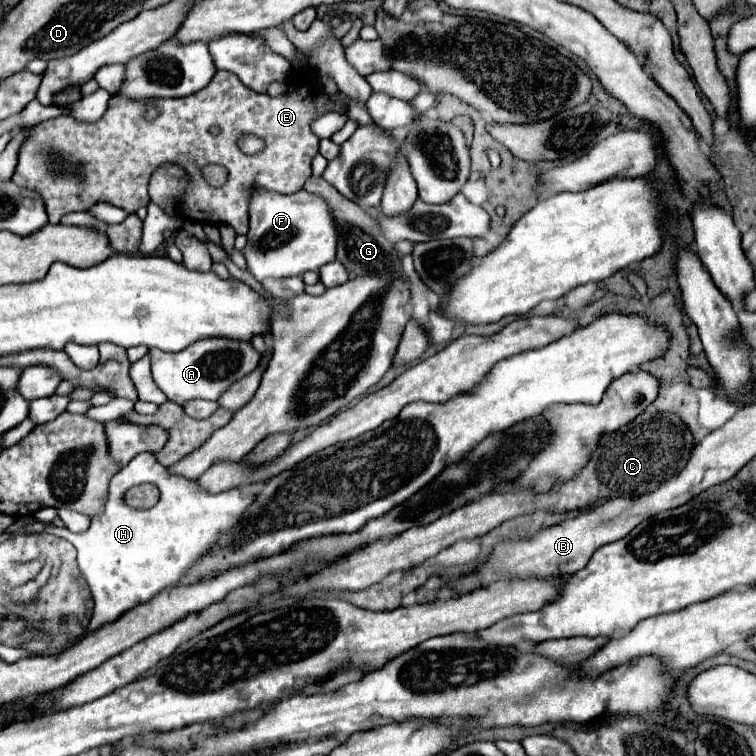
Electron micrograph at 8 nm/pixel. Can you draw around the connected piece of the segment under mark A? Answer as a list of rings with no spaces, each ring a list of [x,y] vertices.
[[[200,339],[178,353],[164,353],[160,349],[148,351],[152,359],[152,377],[168,401],[184,405],[192,399],[218,401],[218,397],[236,381],[250,375],[260,361],[260,353],[252,345],[230,339]]]

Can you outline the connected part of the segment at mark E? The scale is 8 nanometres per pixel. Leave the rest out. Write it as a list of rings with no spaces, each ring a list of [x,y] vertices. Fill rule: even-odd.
[[[216,71],[212,81],[200,89],[198,93],[192,93],[188,97],[180,99],[154,99],[154,101],[130,101],[126,97],[114,95],[108,103],[106,113],[96,123],[78,121],[70,115],[56,117],[42,121],[34,127],[26,127],[26,139],[20,145],[18,151],[18,165],[12,175],[12,181],[20,187],[28,187],[44,199],[46,213],[52,225],[60,223],[62,215],[70,211],[88,211],[96,203],[110,203],[116,205],[128,213],[136,213],[140,207],[146,207],[150,203],[148,197],[148,181],[156,167],[162,167],[166,163],[174,163],[182,167],[190,183],[186,187],[186,193],[176,197],[180,215],[190,221],[208,223],[212,217],[214,225],[230,225],[236,229],[236,233],[246,235],[248,233],[248,197],[250,187],[264,187],[278,193],[296,193],[304,187],[306,179],[312,175],[310,163],[314,155],[318,153],[318,137],[312,133],[310,123],[328,113],[346,113],[348,109],[324,109],[320,101],[316,101],[318,89],[314,85],[292,85],[284,95],[270,97],[268,93],[254,93],[246,85],[240,83],[240,79],[230,71]],[[148,103],[158,109],[158,117],[152,121],[144,119],[144,111],[148,109]],[[210,127],[220,127],[218,135],[210,135]],[[252,133],[258,135],[264,141],[264,149],[254,155],[244,155],[236,141],[240,135]],[[218,163],[228,169],[228,179],[222,187],[210,187],[208,181],[200,175],[202,165]]]

